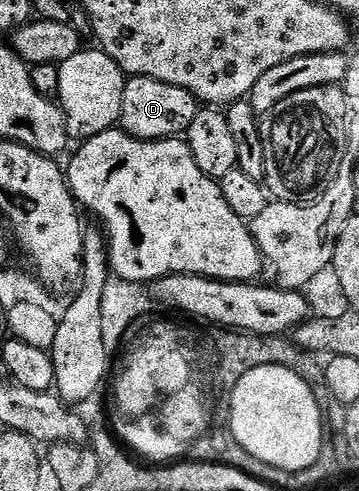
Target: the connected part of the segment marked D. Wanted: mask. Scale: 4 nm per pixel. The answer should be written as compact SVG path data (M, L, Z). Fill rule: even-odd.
M128 77L122 91L122 115L119 128L134 139L167 141L187 134L198 111L196 96L182 87L162 83L149 77Z

